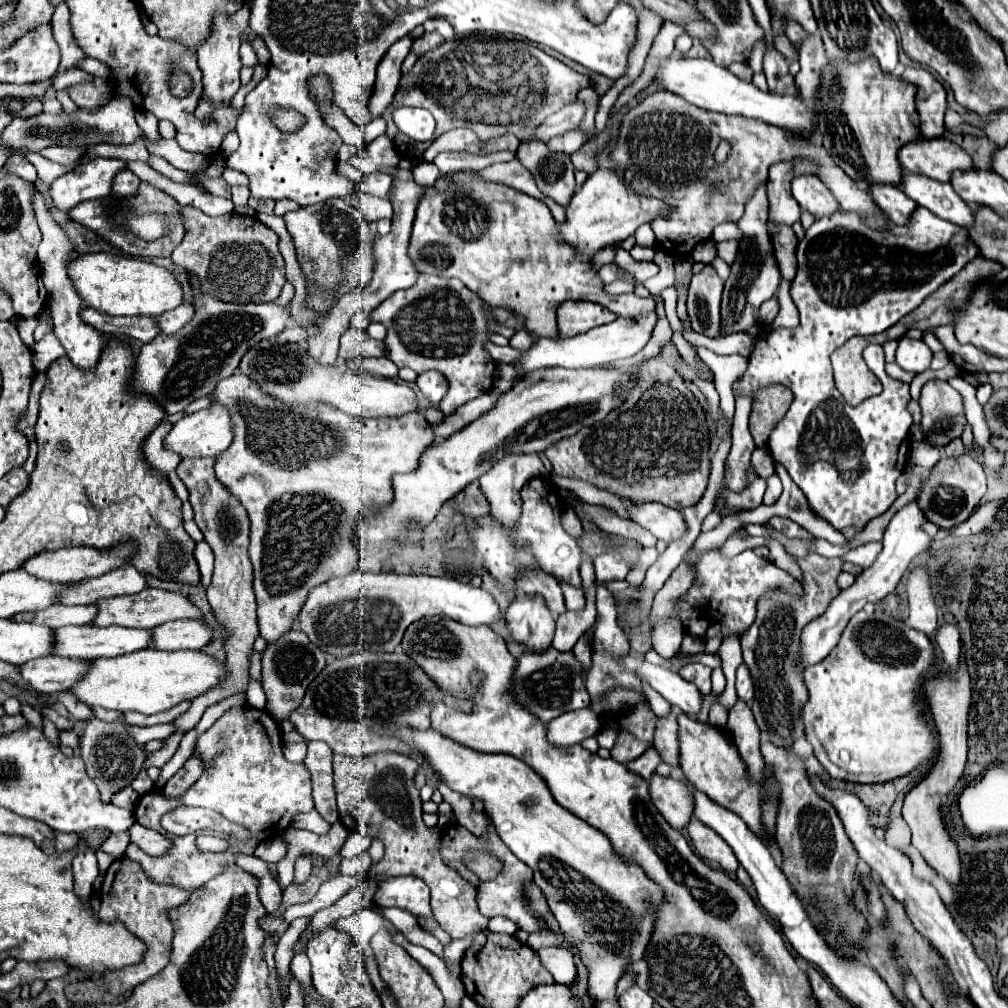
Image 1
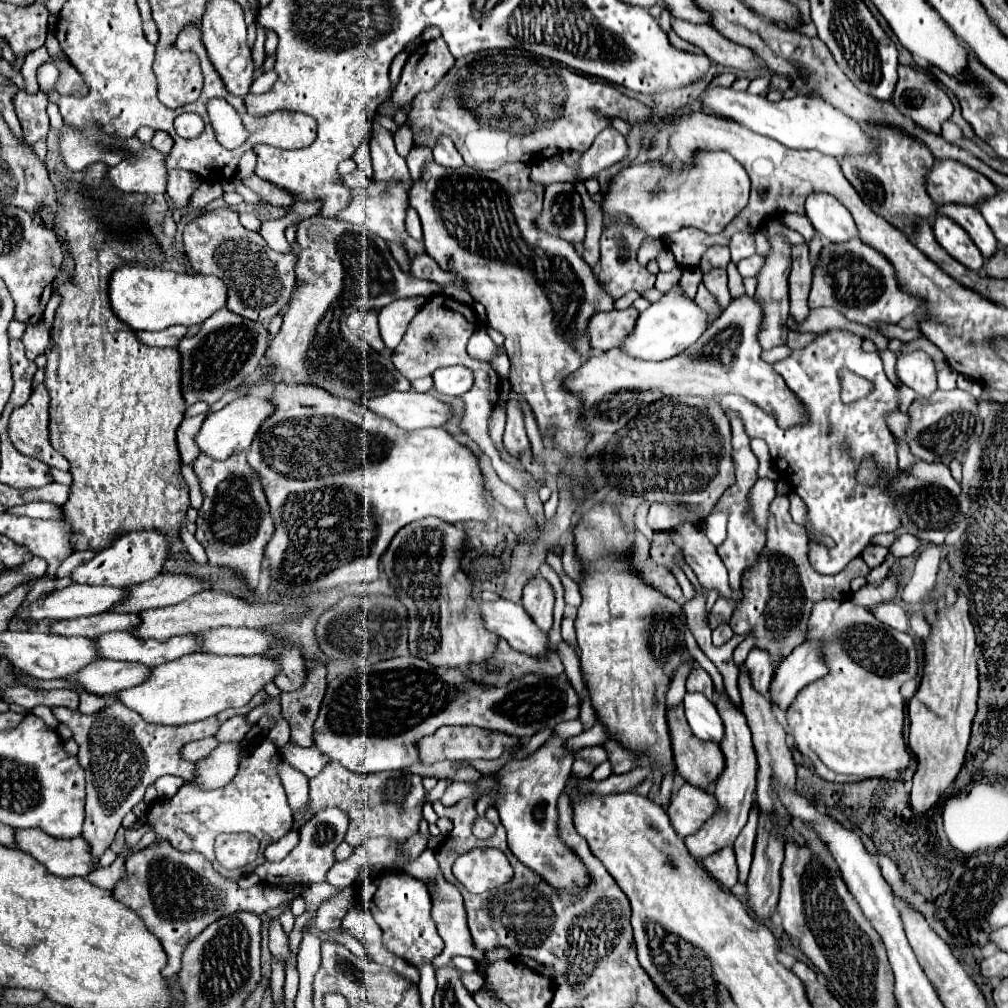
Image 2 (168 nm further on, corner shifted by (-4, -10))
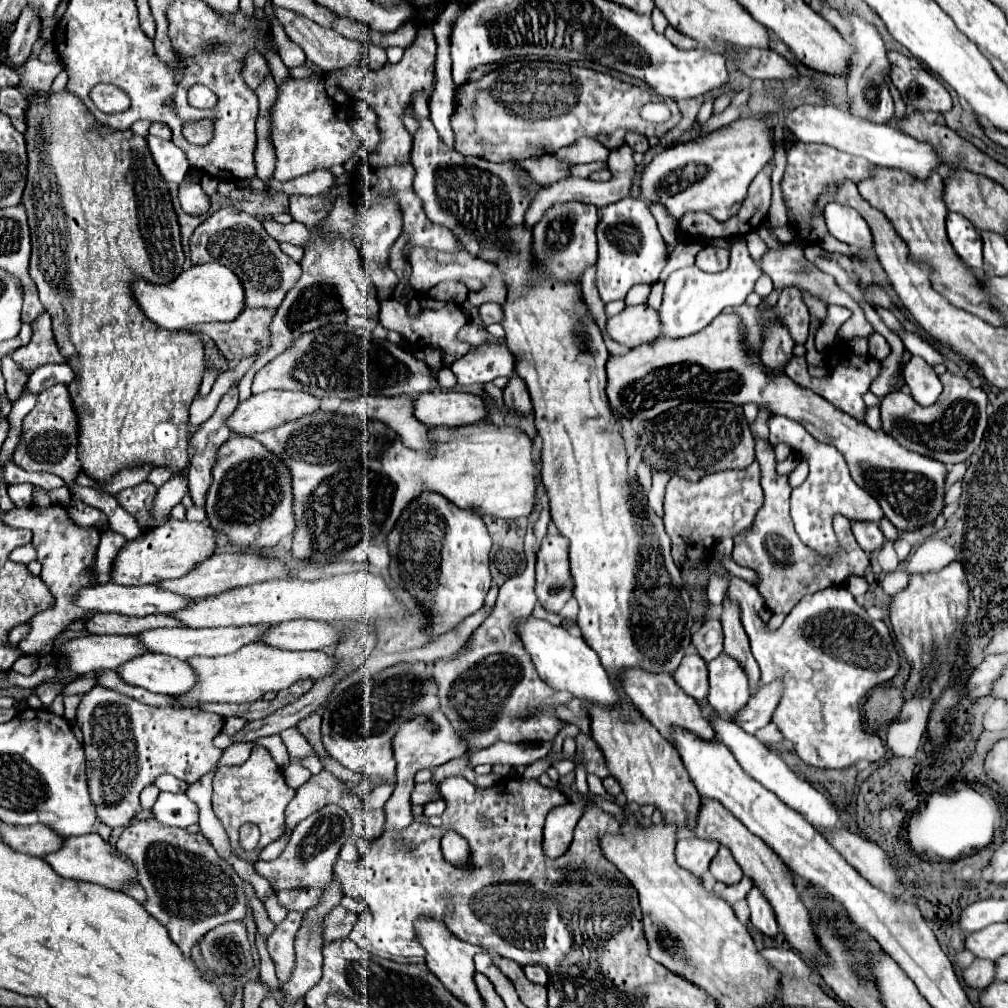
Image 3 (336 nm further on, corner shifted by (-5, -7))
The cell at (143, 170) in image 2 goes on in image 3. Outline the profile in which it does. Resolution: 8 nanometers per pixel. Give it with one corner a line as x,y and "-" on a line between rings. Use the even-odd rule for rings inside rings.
148,136
148,144
164,180
180,184
188,176
188,170
190,170
186,154
178,146
174,146
172,140

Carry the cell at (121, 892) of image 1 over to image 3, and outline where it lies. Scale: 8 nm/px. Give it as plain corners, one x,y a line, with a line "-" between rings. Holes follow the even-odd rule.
136,820
118,838
116,848
138,868
138,878
148,894
144,908
168,930
172,942
190,956
192,946
212,928
242,920
246,898
240,876
232,864
220,858
202,834
164,826
158,820

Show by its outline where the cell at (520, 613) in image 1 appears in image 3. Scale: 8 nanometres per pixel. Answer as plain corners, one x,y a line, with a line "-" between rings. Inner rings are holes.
548,532
542,540
536,560
536,596
550,610
560,612
570,600
574,580
568,562
568,540
560,532

